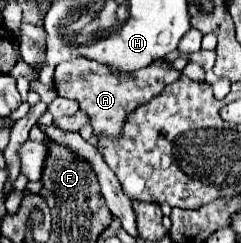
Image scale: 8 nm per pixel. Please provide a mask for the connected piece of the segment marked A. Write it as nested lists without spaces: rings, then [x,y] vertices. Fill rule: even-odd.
[[[76,58],[70,62],[62,62],[56,66],[54,72],[54,86],[58,96],[76,100],[80,104],[80,110],[84,110],[90,118],[90,126],[94,128],[94,134],[118,134],[122,130],[122,118],[130,114],[130,110],[136,110],[138,106],[150,102],[154,96],[162,92],[164,86],[178,80],[180,72],[170,68],[164,60],[154,62],[154,66],[148,66],[146,70],[138,70],[138,74],[118,74],[106,70],[106,66],[98,66],[98,62],[90,62],[86,58]]]

